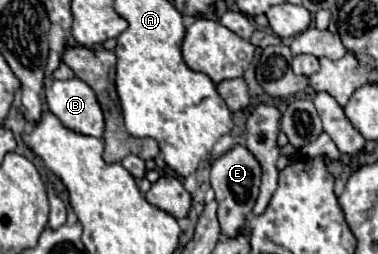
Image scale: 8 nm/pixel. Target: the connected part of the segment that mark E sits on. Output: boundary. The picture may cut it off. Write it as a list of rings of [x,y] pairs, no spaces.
[[[234,146],[230,152],[214,160],[212,170],[210,170],[210,184],[216,192],[216,202],[218,202],[218,220],[222,226],[222,232],[226,236],[236,236],[236,232],[244,226],[246,214],[254,208],[254,202],[258,198],[258,188],[260,188],[260,162],[248,154],[246,146]]]

